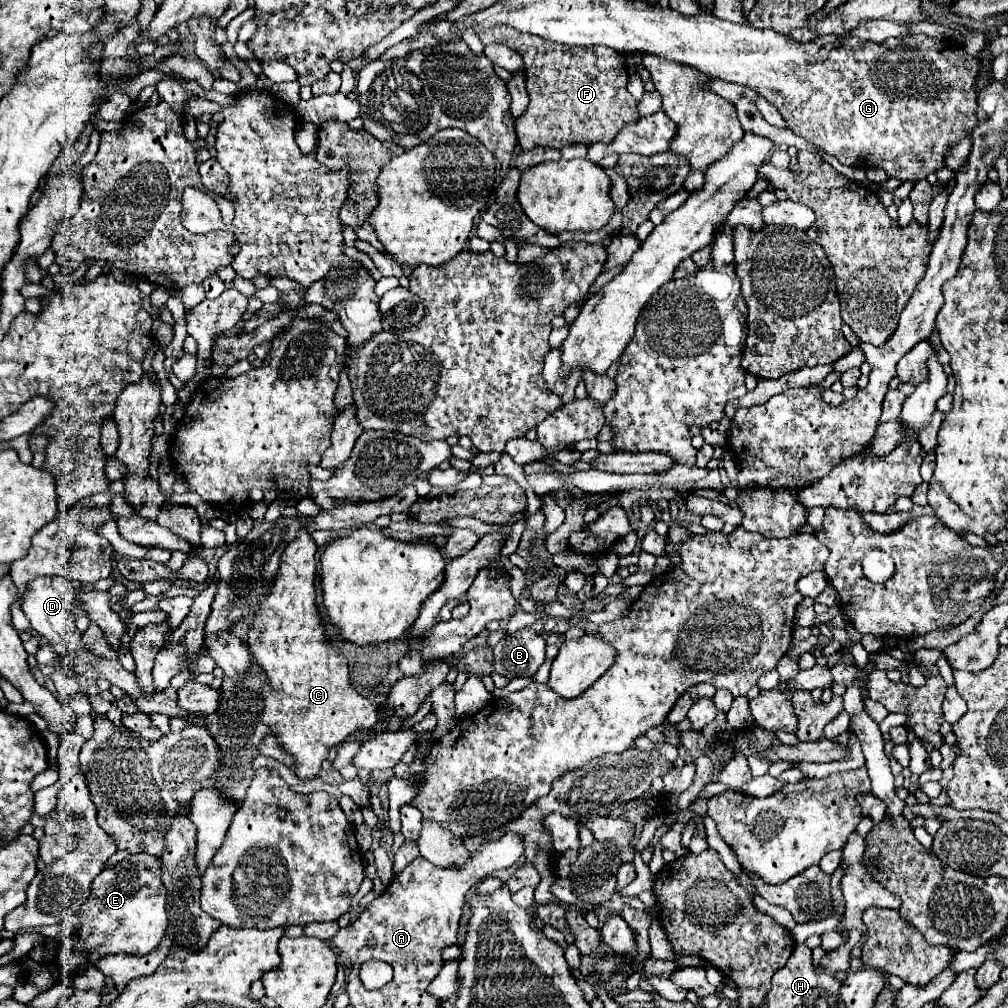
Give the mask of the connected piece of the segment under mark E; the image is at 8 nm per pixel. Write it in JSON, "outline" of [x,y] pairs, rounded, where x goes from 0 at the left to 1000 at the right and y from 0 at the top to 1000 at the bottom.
{"outline":[[[146,845],[130,847],[118,859],[102,863],[94,869],[90,887],[80,903],[66,911],[66,919],[68,921],[59,927],[59,942],[37,937],[27,948],[23,948],[27,970],[31,970],[41,982],[51,980],[59,970],[80,960],[80,942],[84,946],[84,958],[94,958],[104,946],[128,944],[142,948],[156,940],[166,923],[166,883],[160,875],[160,851]]]}

